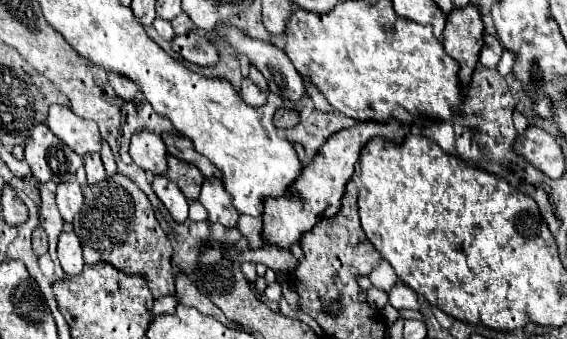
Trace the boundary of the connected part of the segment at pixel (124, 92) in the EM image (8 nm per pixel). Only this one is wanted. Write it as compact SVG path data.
M107 74L107 76L109 76L109 82L121 100L125 100L125 102L135 100L135 96L139 92L137 86L131 86L131 82L127 82L127 78L115 78L115 74Z

